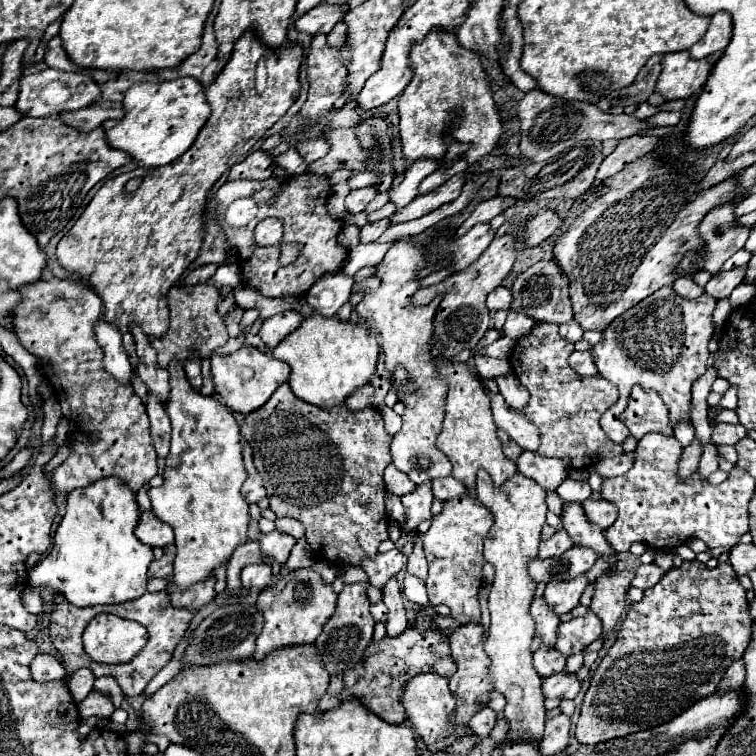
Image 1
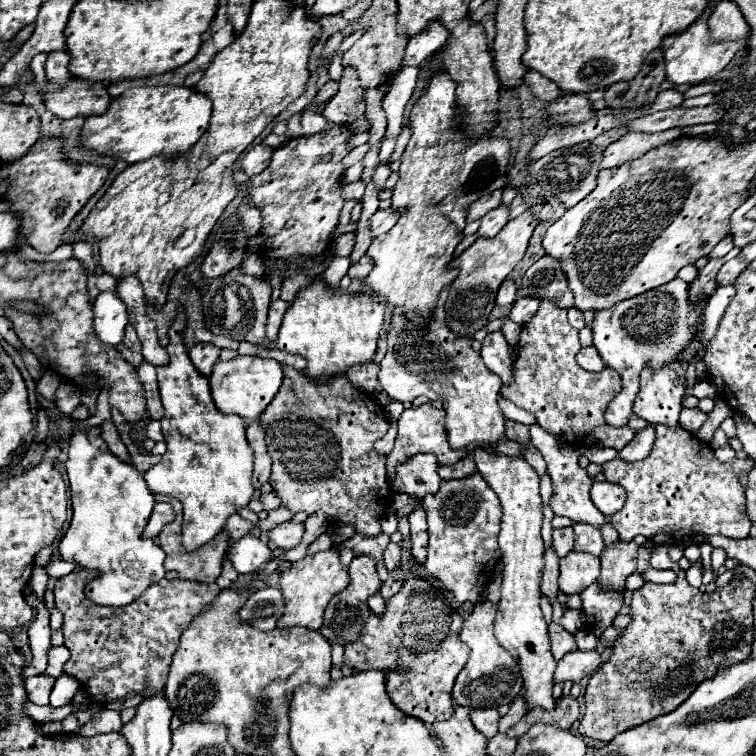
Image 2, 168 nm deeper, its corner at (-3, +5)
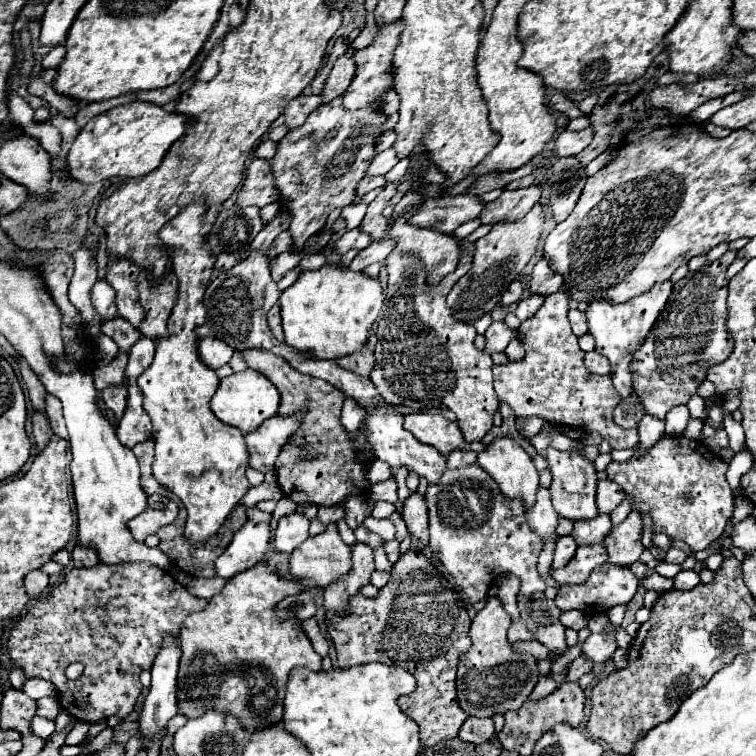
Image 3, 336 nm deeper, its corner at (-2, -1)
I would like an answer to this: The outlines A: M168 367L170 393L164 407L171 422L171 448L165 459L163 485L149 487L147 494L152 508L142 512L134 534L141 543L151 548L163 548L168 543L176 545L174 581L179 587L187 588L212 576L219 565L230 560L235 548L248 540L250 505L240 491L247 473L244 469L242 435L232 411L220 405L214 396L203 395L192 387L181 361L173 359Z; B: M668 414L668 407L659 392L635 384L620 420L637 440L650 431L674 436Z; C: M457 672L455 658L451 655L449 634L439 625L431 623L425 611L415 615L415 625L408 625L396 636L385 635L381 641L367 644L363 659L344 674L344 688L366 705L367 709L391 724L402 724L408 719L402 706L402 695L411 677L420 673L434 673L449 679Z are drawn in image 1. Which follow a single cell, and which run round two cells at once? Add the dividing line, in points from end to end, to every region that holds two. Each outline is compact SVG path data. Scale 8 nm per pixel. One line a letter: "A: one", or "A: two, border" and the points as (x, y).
A: two, border (151, 508), (163, 521), (170, 525), (173, 531), (174, 542)
B: one
C: one

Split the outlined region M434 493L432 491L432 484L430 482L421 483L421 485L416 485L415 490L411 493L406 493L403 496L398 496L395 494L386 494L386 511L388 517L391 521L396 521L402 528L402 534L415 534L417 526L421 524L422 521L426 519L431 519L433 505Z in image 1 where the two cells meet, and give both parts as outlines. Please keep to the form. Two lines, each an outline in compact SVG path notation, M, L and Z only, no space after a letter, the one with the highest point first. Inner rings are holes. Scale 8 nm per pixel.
M430 482L416 485L415 490L400 496L401 504L405 509L406 522L402 534L415 534L417 526L426 519L431 519L434 493Z
M388 493L386 494L386 511L391 521L396 521L401 528L404 528L406 522L406 514L401 498L398 495Z

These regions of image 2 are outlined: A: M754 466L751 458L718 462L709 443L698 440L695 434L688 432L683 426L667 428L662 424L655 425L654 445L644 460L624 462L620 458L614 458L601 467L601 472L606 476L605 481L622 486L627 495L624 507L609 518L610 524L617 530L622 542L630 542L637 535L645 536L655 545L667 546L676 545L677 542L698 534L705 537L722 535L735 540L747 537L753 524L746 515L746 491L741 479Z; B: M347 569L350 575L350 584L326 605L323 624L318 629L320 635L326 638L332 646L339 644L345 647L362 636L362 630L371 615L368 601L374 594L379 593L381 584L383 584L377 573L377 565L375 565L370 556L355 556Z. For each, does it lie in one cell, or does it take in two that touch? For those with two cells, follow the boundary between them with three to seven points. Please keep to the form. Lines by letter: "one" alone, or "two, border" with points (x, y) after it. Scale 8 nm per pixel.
A: one
B: one

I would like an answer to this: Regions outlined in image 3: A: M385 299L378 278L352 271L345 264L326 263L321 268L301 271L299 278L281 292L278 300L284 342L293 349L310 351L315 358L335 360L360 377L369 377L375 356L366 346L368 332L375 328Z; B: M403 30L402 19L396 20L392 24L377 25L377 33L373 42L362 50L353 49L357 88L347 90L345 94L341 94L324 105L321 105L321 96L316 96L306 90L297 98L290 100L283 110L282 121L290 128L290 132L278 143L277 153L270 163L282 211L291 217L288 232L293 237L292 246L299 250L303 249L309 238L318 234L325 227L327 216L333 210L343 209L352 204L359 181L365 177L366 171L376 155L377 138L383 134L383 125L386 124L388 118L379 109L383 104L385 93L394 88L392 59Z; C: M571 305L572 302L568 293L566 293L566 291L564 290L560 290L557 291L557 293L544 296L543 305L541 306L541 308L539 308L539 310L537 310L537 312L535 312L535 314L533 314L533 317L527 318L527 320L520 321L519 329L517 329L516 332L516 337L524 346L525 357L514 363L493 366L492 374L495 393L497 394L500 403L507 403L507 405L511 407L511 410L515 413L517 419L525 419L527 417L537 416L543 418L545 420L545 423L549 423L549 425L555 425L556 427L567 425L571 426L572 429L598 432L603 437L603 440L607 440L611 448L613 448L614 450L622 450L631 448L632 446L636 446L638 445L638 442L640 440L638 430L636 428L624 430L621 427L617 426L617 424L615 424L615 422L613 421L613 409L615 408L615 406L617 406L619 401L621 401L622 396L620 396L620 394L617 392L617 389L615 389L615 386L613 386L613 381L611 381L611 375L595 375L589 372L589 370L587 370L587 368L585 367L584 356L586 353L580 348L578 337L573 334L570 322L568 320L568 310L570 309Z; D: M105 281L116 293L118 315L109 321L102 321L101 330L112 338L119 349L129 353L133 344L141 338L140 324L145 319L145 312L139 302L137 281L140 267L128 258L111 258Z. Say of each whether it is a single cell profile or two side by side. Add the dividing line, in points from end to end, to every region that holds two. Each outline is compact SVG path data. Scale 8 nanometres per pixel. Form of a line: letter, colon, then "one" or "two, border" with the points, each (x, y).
A: two, border (365, 344), (357, 351), (341, 356), (337, 361)
B: two, border (320, 105), (302, 124), (290, 129)
C: one
D: two, border (117, 315), (120, 315), (137, 328)

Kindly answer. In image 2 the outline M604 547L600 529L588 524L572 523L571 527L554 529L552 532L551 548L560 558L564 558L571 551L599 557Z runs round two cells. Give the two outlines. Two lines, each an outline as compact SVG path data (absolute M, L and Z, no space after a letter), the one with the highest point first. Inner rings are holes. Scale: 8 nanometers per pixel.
M581 522L572 523L571 528L574 529L575 533L575 543L572 551L599 557L605 547L600 529Z
M565 527L561 529L554 529L552 532L552 546L558 557L564 558L572 551L575 543L574 529Z

